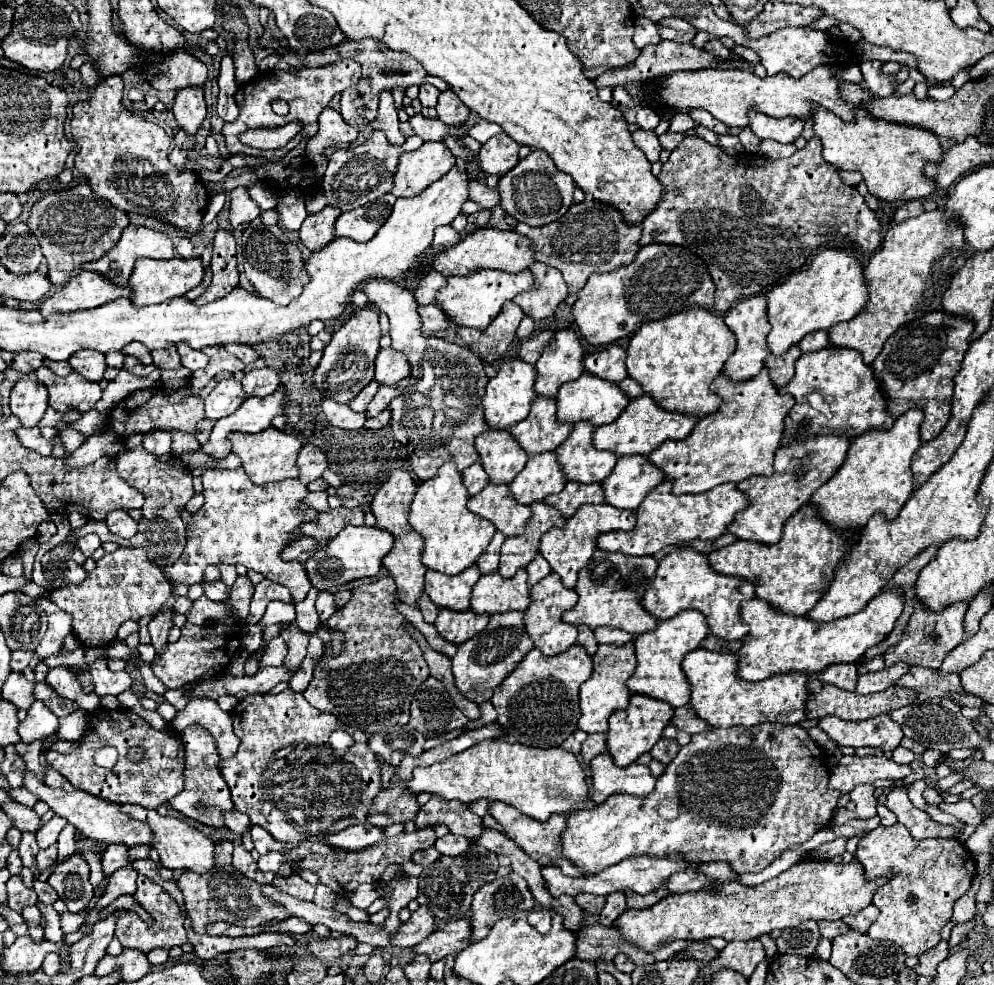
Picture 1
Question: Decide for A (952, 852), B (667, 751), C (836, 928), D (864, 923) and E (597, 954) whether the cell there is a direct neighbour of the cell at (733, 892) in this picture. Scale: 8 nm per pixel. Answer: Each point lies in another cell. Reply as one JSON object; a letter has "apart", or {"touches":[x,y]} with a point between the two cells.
{"A":{"touches":[871,880]},"B":"apart","C":{"touches":[829,920]},"D":{"touches":[858,911]},"E":{"touches":[646,949]}}

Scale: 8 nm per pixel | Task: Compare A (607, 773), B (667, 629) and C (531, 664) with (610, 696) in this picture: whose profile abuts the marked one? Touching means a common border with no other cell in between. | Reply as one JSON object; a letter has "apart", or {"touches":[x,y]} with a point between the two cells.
{"A":"apart","B":{"touches":[634,671]},"C":{"touches":[579,688]}}

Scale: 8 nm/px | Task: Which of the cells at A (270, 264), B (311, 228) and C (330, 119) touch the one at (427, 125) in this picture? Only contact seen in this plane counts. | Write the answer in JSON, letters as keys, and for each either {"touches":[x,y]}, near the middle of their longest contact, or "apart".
{"A":"apart","B":"apart","C":"apart"}

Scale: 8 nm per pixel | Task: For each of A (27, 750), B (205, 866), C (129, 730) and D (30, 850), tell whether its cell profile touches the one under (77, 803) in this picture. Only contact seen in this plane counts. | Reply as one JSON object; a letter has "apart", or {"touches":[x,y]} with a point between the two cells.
{"A":{"touches":[34,774]},"B":{"touches":[141,821]},"C":{"touches":[97,796]},"D":"apart"}

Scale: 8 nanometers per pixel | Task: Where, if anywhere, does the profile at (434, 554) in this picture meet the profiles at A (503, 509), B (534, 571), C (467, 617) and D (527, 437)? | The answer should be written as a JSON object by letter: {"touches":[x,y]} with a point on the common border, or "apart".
{"A":{"touches":[479,515]},"B":"apart","C":"apart","D":"apart"}

